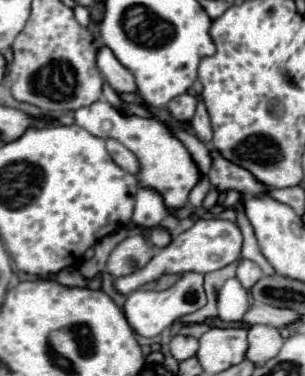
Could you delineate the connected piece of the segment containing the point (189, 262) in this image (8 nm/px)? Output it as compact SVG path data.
M210 217L210 219L198 219L188 231L184 231L182 235L178 235L176 239L170 241L168 247L158 249L156 255L152 257L152 261L138 269L132 275L126 277L118 277L116 279L116 289L124 295L140 289L144 283L150 283L166 273L188 273L188 271L196 271L196 273L210 273L210 271L218 271L234 261L240 259L242 255L242 231L236 223L232 221L224 221L218 217Z

